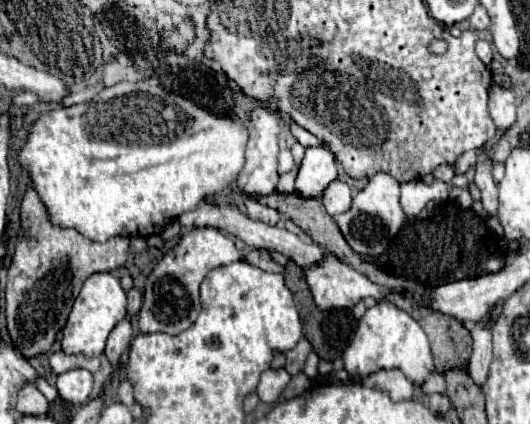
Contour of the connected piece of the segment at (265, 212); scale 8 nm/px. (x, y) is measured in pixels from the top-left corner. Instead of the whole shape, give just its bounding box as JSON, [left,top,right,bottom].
[245,198,279,226]

